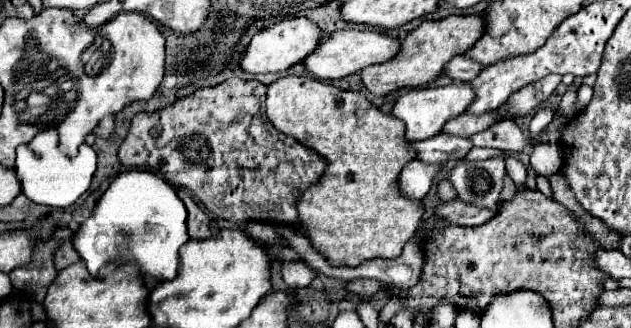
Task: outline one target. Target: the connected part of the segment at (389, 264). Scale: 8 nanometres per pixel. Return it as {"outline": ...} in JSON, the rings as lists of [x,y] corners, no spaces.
{"outline":[[[423,223],[419,227],[419,231],[415,233],[415,237],[403,247],[401,257],[397,259],[373,259],[369,263],[363,263],[359,267],[335,267],[333,277],[337,279],[345,279],[351,281],[355,277],[365,277],[365,279],[377,279],[381,283],[393,285],[393,287],[413,287],[421,275],[421,267],[423,267],[423,249],[421,249],[421,231],[423,231]]]}

